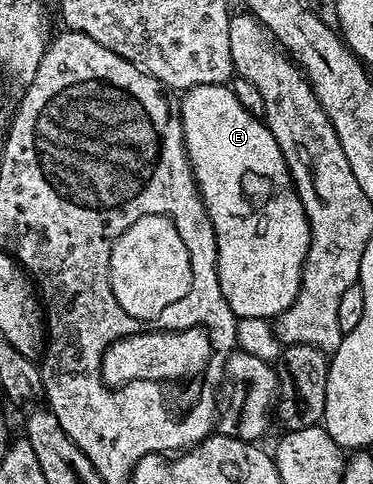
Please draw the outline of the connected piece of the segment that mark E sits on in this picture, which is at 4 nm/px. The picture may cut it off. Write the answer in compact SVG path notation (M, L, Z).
M227 84L220 85L196 85L183 94L178 105L180 126L184 132L184 150L188 153L188 162L192 164L192 173L196 176L196 185L200 188L200 198L210 215L210 223L216 232L216 263L218 271L218 283L221 284L226 302L236 318L263 317L275 319L281 313L285 313L294 303L294 299L300 290L300 280L304 270L304 260L310 247L310 223L306 219L306 211L300 202L300 196L296 194L296 186L292 183L292 177L288 174L288 164L282 155L282 147L278 147L278 139L268 130L267 124L259 116L244 110L242 103L238 101Z

